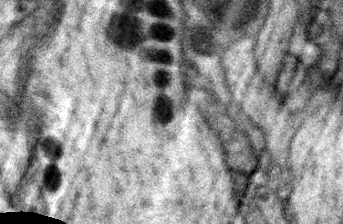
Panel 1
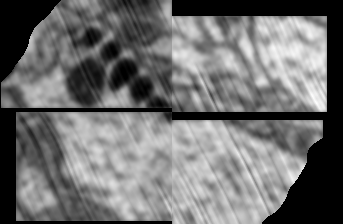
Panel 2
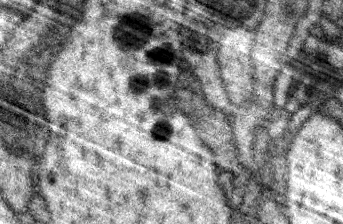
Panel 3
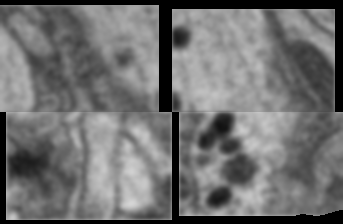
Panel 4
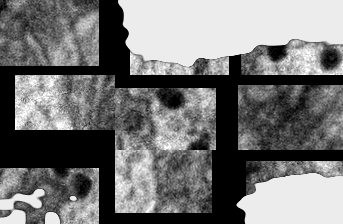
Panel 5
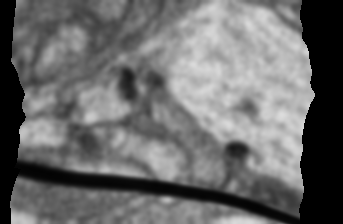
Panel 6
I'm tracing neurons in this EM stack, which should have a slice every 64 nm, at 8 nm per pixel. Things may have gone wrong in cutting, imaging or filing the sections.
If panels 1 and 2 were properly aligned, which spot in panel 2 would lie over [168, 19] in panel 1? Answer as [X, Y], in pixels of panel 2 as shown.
[106, 36]

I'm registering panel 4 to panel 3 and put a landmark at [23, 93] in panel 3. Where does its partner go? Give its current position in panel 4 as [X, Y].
[321, 102]

